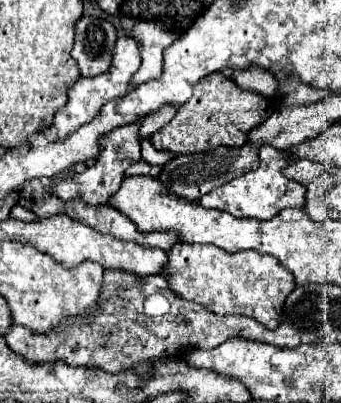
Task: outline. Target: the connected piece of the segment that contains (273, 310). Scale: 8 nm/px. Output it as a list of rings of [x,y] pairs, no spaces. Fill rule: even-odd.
[[[175,243],[169,251],[169,265],[165,269],[171,291],[179,297],[195,301],[221,315],[249,315],[267,329],[277,327],[285,297],[295,289],[293,275],[271,255],[257,251],[239,251],[229,255],[215,245]]]

